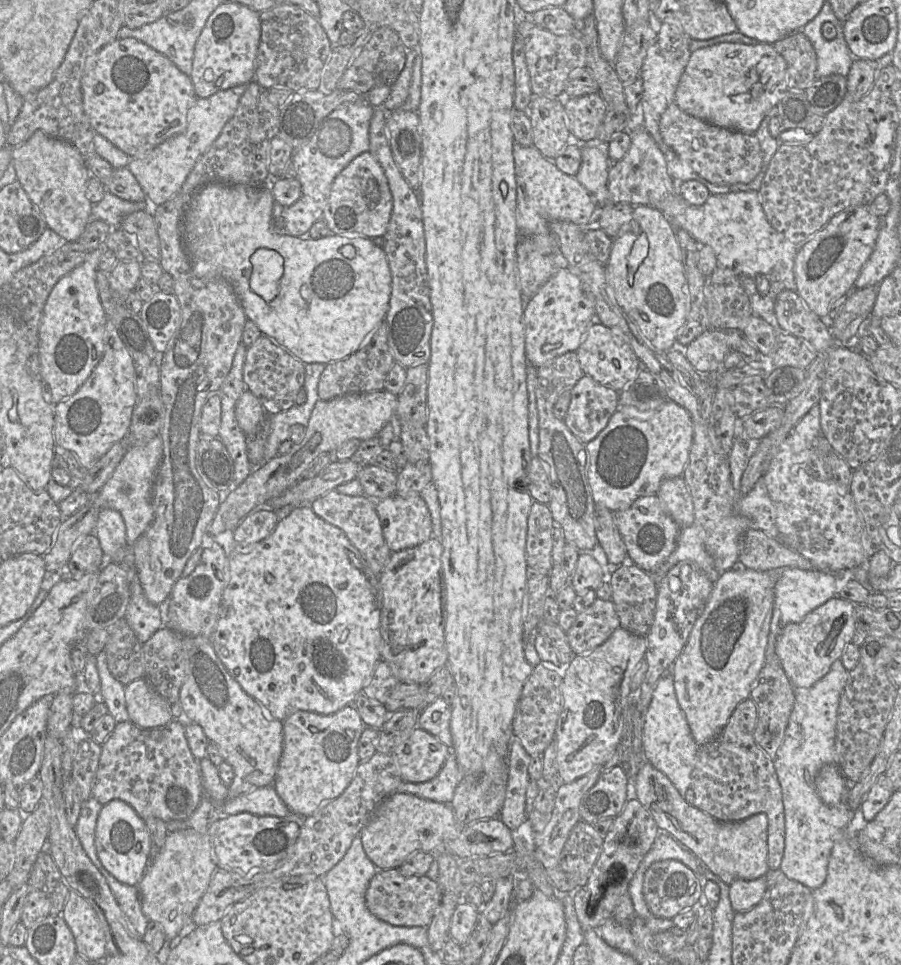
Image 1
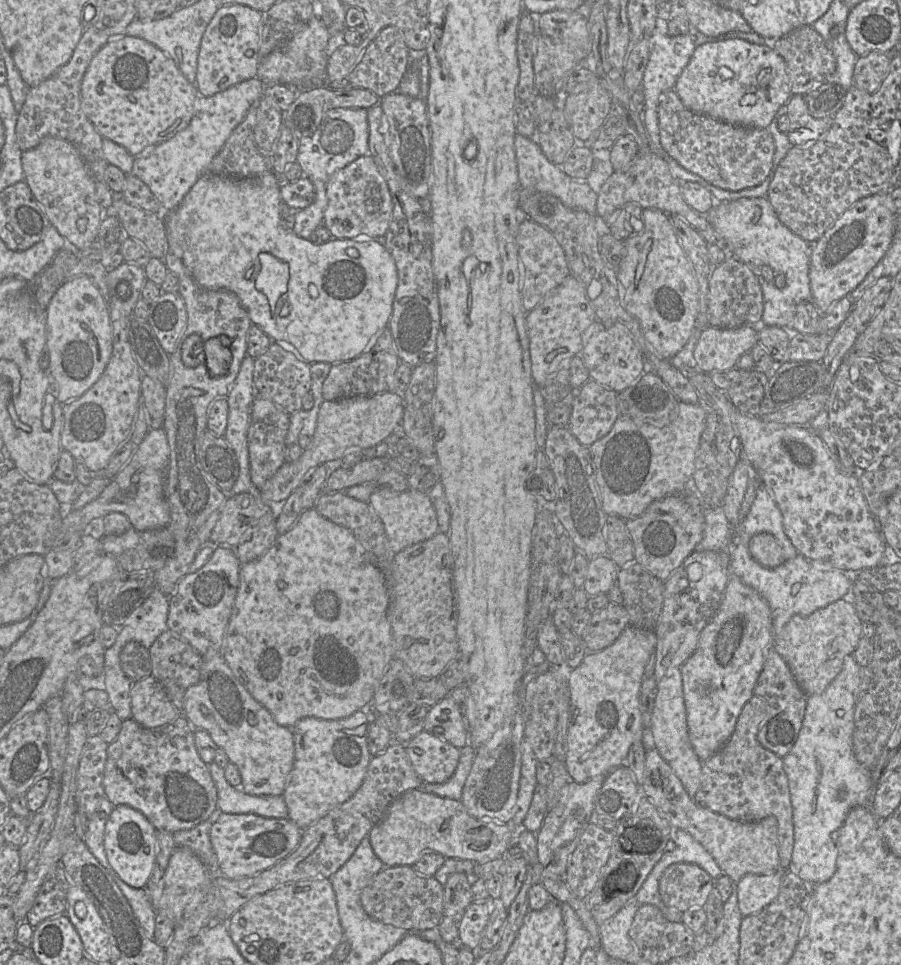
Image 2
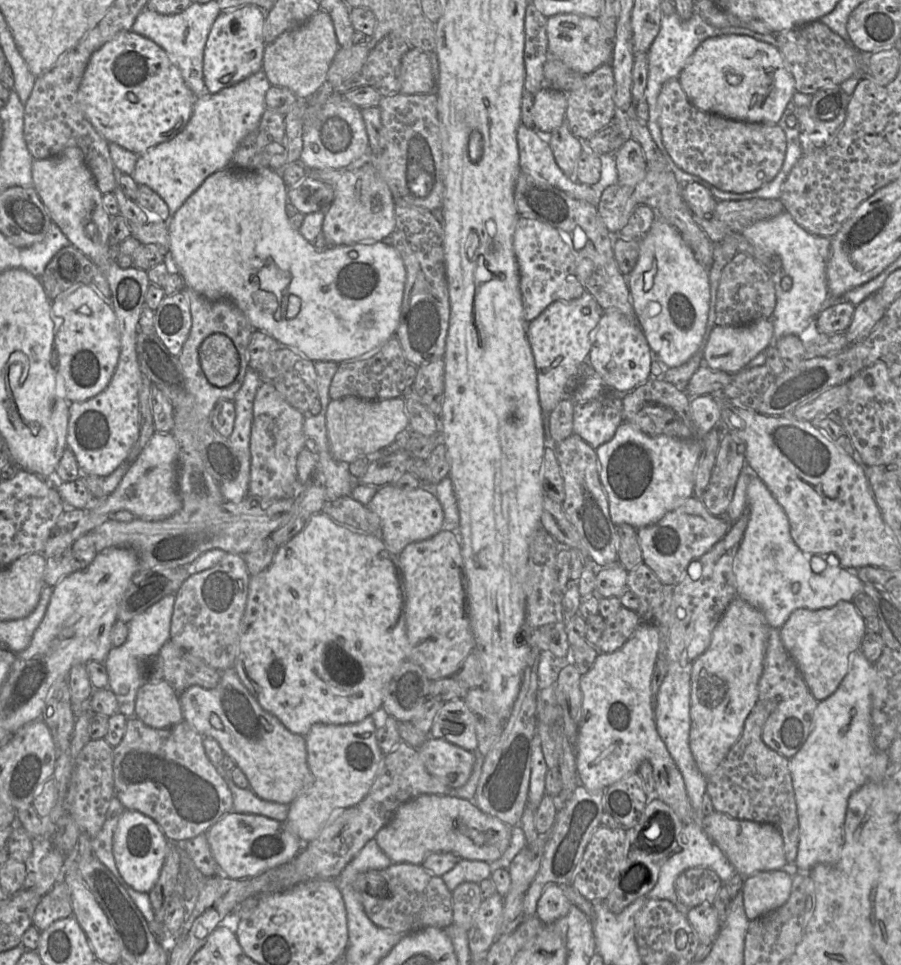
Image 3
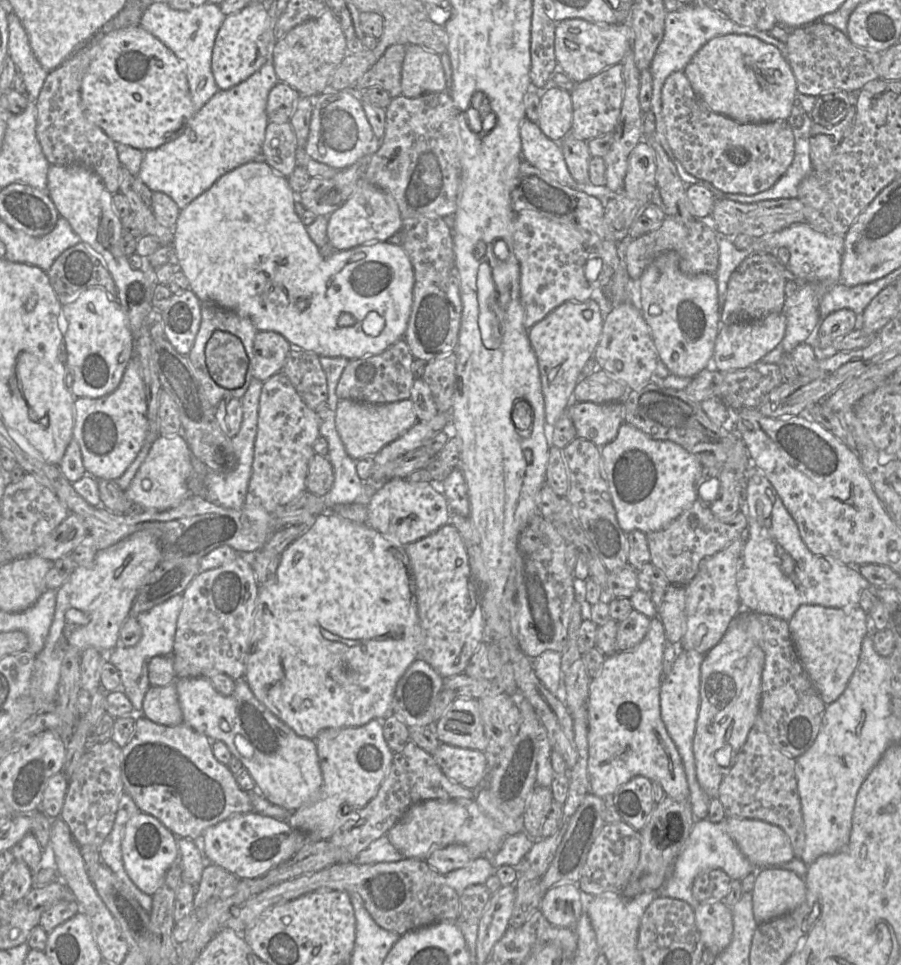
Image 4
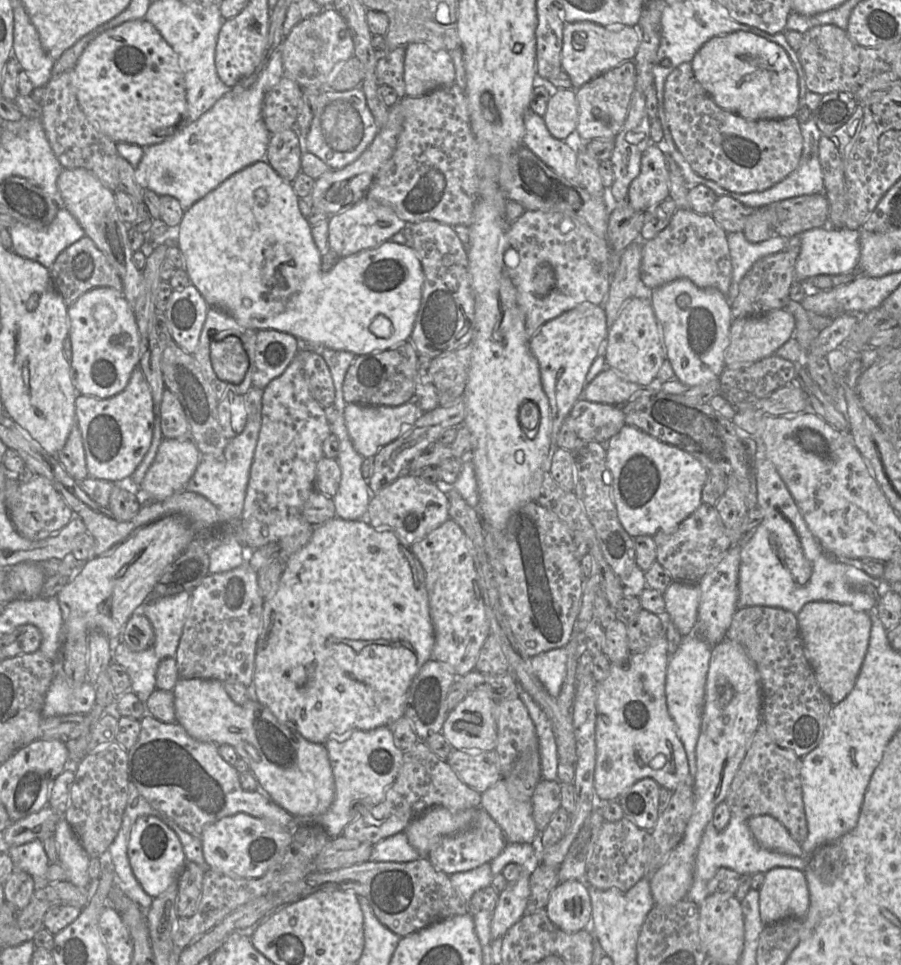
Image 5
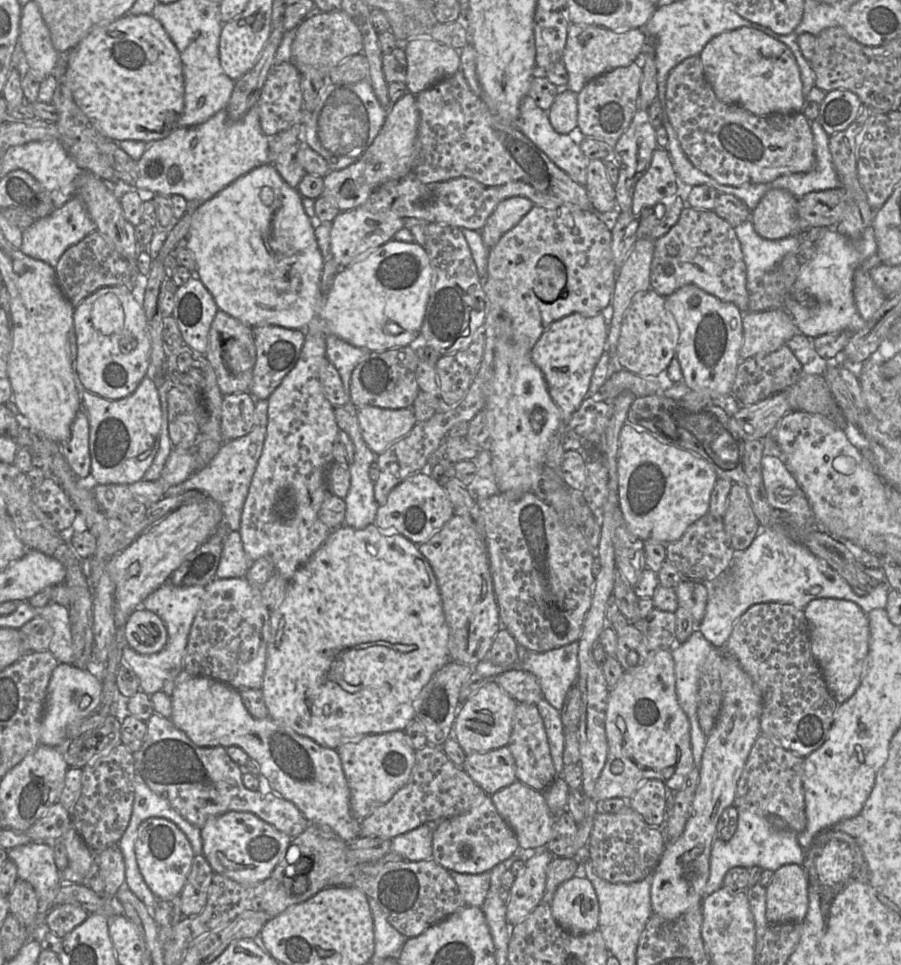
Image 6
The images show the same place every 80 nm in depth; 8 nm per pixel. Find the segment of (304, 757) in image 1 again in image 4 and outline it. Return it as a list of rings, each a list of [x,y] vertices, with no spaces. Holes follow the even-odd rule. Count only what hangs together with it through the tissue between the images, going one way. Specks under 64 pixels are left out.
[[[374,719],[359,727],[327,728],[322,730],[315,739],[317,755],[322,773],[322,785],[317,797],[290,812],[286,819],[289,826],[299,831],[313,841],[329,839],[333,833],[346,821],[355,817],[354,810],[363,808],[376,795],[379,786],[389,772],[394,753],[389,749],[383,736],[383,724],[380,719]],[[342,808],[351,808],[349,813],[342,816]]]

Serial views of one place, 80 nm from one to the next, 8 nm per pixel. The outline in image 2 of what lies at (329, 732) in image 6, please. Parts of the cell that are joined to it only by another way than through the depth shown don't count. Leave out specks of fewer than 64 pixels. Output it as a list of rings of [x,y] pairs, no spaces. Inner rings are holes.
[[[312,508],[302,513],[289,531],[278,535],[273,546],[260,559],[241,564],[239,586],[220,653],[235,677],[252,697],[270,712],[279,725],[291,728],[305,717],[343,719],[358,710],[365,710],[371,703],[373,705],[373,694],[388,663],[394,658],[393,635],[389,621],[389,610],[393,603],[392,577],[388,562],[378,560],[348,529],[324,518]]]

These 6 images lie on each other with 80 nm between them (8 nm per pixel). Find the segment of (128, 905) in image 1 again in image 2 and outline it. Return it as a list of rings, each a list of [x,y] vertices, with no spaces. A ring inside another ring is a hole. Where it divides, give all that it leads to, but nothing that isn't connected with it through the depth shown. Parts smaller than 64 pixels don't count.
[[[108,869],[106,870],[127,899],[146,936],[153,940],[156,911],[152,907],[146,890],[123,884],[117,876],[113,876]]]

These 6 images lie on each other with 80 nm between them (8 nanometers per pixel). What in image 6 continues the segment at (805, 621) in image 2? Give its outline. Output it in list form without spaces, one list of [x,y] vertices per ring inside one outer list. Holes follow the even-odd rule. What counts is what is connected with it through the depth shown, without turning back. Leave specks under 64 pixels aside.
[[[837,598],[812,600],[803,611],[809,626],[811,653],[820,668],[828,690],[839,704],[844,703],[855,693],[864,674],[870,646],[870,626],[867,613],[854,602]]]

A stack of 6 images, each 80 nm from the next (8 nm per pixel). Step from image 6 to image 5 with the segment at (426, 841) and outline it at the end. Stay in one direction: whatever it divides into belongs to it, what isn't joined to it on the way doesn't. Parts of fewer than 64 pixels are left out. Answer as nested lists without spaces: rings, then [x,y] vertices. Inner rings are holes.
[[[401,832],[374,844],[369,860],[374,862],[410,862],[421,857],[409,844],[404,832]]]

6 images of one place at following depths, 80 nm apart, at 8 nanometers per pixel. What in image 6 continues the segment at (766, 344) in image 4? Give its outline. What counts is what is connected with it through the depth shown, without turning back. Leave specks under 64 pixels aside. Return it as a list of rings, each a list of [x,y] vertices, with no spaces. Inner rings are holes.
[[[782,308],[745,312],[742,326],[741,361],[776,351],[798,332],[791,316]]]

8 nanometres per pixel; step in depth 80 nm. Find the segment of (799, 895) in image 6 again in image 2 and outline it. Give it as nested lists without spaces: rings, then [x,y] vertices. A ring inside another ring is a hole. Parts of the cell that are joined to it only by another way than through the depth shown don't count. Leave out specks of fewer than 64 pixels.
[[[781,871],[769,875],[747,875],[735,884],[738,906],[743,917],[756,914],[778,896]]]

